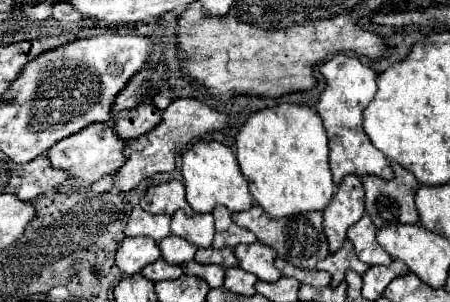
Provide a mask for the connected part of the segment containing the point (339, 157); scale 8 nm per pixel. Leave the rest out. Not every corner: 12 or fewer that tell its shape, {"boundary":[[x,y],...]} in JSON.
{"boundary":[[335,55],[319,67],[317,113],[335,185],[345,175],[393,179],[363,131],[377,75]]}

